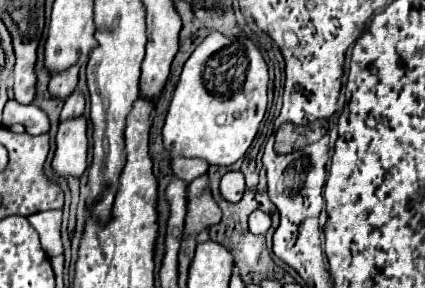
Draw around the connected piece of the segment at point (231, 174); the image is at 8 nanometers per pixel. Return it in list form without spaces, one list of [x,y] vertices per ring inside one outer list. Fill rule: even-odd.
[[[227,171],[221,177],[219,191],[221,191],[221,197],[225,201],[237,203],[243,197],[243,191],[245,191],[245,179],[243,179],[243,175],[239,171]]]

